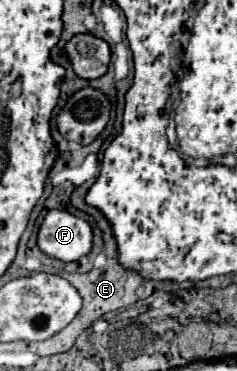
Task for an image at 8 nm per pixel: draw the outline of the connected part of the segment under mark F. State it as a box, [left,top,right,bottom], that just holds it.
[38,211,92,261]

